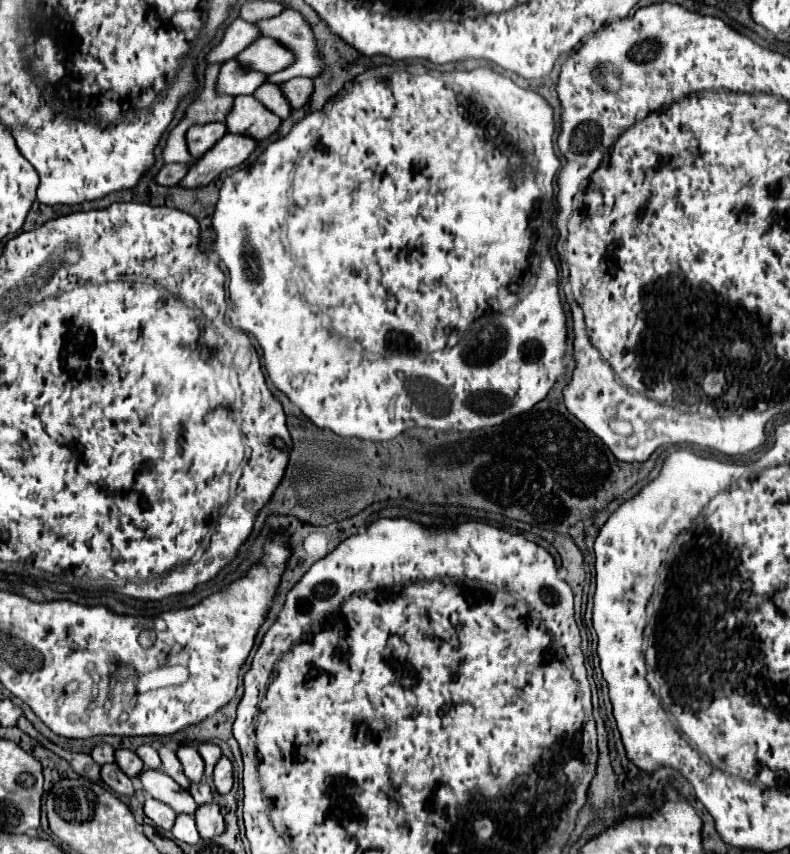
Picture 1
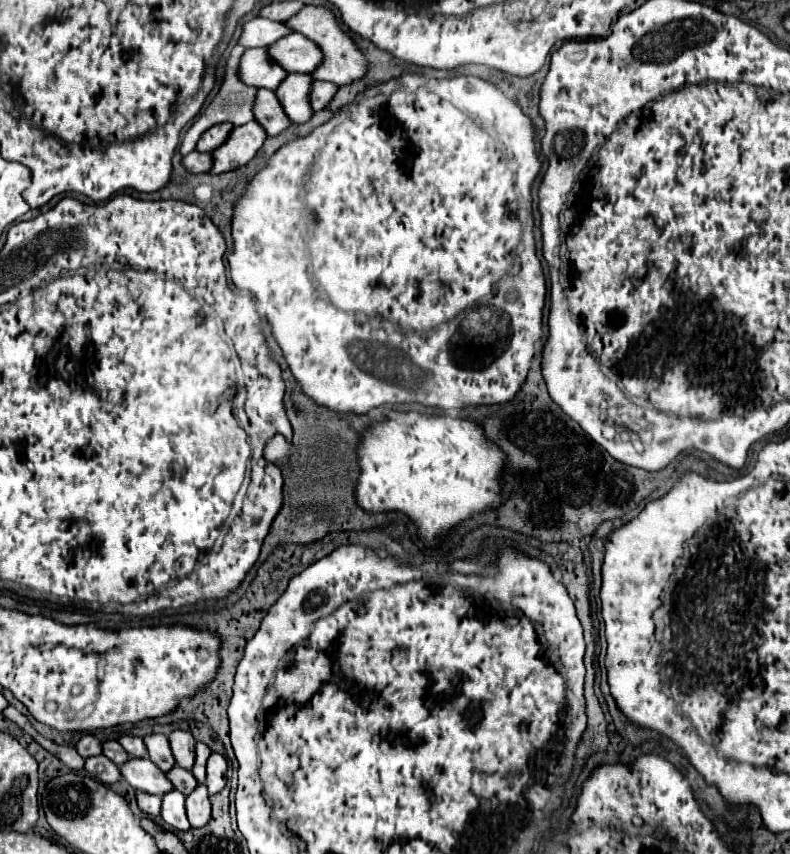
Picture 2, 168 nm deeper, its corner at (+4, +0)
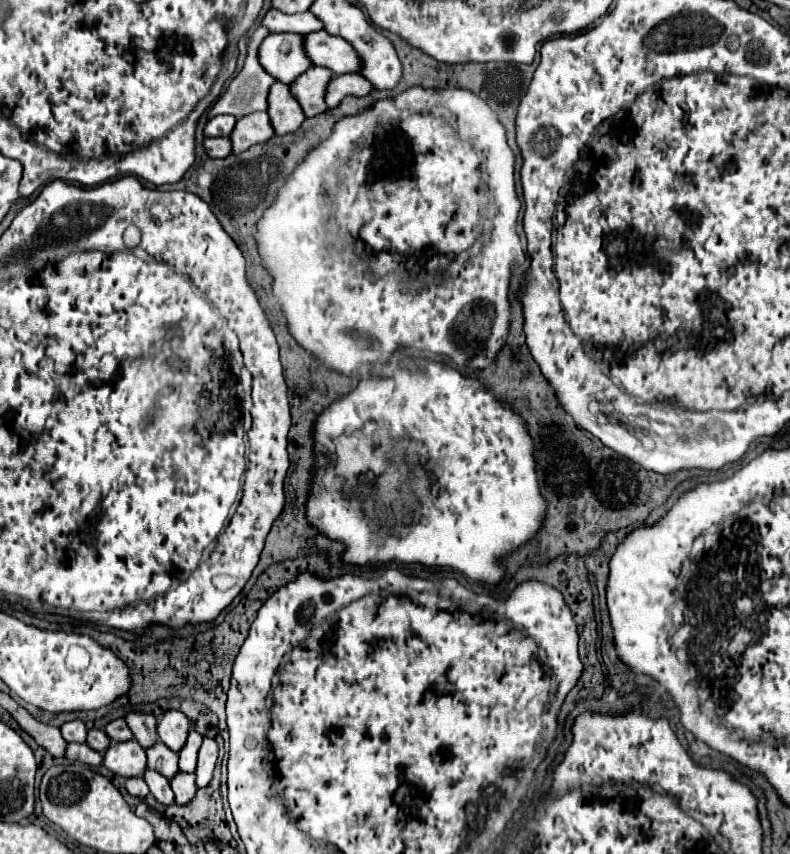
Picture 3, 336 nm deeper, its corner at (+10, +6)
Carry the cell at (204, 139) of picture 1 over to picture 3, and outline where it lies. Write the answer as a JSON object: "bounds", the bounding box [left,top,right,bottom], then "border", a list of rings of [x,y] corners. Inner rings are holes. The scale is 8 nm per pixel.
{"bounds":[204,115,236,137],"border":[[[216,115],[204,127],[206,137],[228,137],[236,125],[236,117],[232,115]]]}

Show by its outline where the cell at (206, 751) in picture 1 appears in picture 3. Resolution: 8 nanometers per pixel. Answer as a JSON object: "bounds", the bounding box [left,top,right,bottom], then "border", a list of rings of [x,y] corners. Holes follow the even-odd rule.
{"bounds":[178,731,202,773],"border":[[[190,731],[188,733],[188,739],[186,739],[186,745],[178,751],[178,767],[180,771],[186,771],[186,773],[194,773],[196,769],[196,755],[198,755],[198,745],[202,743],[202,735],[198,731]]]}

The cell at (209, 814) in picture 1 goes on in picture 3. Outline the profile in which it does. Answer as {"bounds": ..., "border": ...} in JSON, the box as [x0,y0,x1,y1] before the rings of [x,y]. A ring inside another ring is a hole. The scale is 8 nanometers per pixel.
{"bounds":[170,771,198,805],"border":[[[182,771],[170,779],[170,787],[174,791],[174,799],[178,805],[186,805],[186,801],[192,801],[194,793],[198,791],[194,783],[194,773],[182,773]]]}

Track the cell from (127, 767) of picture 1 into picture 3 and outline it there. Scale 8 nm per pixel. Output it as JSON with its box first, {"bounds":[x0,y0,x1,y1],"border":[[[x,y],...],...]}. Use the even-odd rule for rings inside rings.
{"bounds":[86,729,110,755],"border":[[[90,729],[86,743],[102,755],[106,751],[106,745],[110,745],[110,739],[108,739],[108,735],[102,729]]]}

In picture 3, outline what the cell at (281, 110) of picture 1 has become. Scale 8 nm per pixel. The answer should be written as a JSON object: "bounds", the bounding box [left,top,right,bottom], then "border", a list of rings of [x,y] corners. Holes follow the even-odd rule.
{"bounds":[292,67,334,117],"border":[[[314,67],[308,69],[306,73],[302,73],[302,77],[298,77],[298,81],[294,81],[292,93],[294,97],[298,97],[298,103],[302,105],[306,117],[314,117],[318,113],[324,113],[328,109],[324,97],[326,97],[326,89],[330,79],[334,77],[334,73],[326,67]]]}

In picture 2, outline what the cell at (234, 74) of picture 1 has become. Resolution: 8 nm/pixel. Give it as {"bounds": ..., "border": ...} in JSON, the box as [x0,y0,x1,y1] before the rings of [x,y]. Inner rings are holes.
{"bounds":[238,49,288,89],"border":[[[248,49],[238,65],[238,79],[248,87],[276,89],[280,81],[288,75],[278,63],[268,59],[266,49]]]}

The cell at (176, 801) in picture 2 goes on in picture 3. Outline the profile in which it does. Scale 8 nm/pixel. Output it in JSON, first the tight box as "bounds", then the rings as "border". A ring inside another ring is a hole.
{"bounds":[144,769,174,805],"border":[[[146,769],[144,771],[144,781],[150,787],[150,793],[164,805],[172,805],[174,803],[174,793],[170,789],[170,781],[166,777],[162,777],[162,773],[156,773],[154,769]]]}

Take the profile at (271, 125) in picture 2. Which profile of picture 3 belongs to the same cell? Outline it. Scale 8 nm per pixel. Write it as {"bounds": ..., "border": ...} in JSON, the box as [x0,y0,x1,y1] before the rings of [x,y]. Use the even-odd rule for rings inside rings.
{"bounds":[268,81,306,135],"border":[[[280,81],[274,83],[270,89],[268,113],[270,113],[270,121],[274,125],[276,135],[294,133],[298,125],[302,125],[302,121],[306,119],[300,103],[290,91],[290,85],[280,83]]]}

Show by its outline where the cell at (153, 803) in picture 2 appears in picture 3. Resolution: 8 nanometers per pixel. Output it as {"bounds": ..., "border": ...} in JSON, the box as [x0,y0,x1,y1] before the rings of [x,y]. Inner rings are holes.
{"bounds":[126,777,150,797],"border":[[[130,777],[130,779],[126,779],[126,791],[130,795],[134,795],[134,797],[144,797],[144,795],[150,793],[148,785],[146,785],[146,781],[142,777]]]}

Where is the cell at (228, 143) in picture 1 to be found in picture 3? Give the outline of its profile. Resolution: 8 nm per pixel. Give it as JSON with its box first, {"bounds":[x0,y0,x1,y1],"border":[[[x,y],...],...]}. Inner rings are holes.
{"bounds":[230,111,274,153],"border":[[[262,111],[262,113],[250,113],[238,119],[230,139],[234,145],[234,153],[242,153],[256,143],[270,141],[272,135],[274,135],[274,129],[272,129],[270,117],[266,111]]]}

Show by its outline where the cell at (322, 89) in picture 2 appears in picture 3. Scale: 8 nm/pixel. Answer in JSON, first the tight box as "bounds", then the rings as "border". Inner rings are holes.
{"bounds":[326,73,374,107],"border":[[[350,73],[350,75],[338,75],[334,81],[330,81],[330,89],[326,91],[326,103],[328,107],[338,107],[344,97],[366,97],[372,93],[374,87],[368,79]]]}

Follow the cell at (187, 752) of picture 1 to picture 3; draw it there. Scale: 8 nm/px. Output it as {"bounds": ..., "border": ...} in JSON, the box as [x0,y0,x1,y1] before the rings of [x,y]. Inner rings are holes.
{"bounds":[158,709,190,751],"border":[[[170,709],[170,711],[166,711],[166,713],[162,715],[162,719],[158,721],[160,741],[166,743],[172,751],[182,749],[182,745],[186,743],[188,731],[190,731],[190,721],[188,721],[188,717],[186,717],[182,711]]]}

